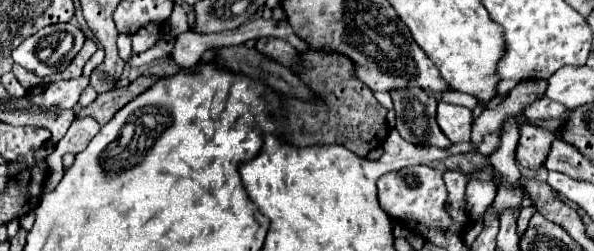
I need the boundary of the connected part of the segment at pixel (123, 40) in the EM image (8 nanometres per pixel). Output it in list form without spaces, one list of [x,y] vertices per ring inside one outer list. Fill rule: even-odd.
[[[119,34],[117,38],[117,49],[119,56],[127,62],[132,55],[132,45],[131,45],[130,35]]]

